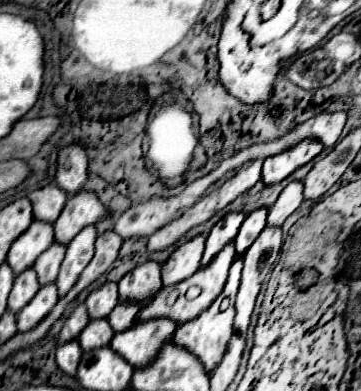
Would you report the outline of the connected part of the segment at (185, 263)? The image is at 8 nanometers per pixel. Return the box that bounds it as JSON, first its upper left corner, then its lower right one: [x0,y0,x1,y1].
[161,233,205,285]

